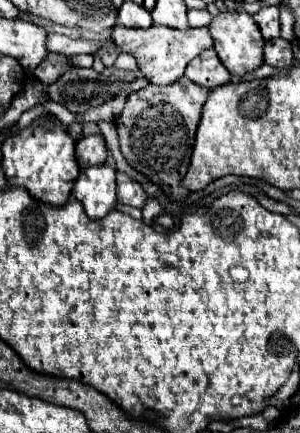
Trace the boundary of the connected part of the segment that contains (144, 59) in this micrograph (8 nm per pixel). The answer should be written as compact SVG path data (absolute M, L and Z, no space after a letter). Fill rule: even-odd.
M153 24L149 30L133 30L133 28L125 28L125 26L115 26L113 28L113 42L123 50L129 52L137 58L139 70L145 74L145 78L153 84L159 86L167 86L173 84L175 80L179 80L185 72L185 66L199 56L203 50L213 46L211 34L207 28L191 28L189 32L179 32L167 26L159 26Z

